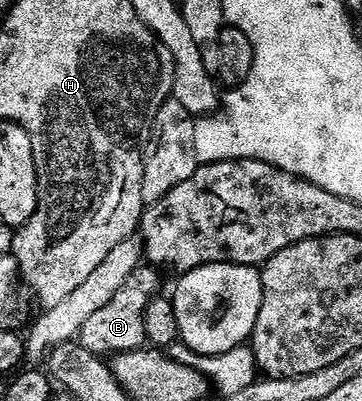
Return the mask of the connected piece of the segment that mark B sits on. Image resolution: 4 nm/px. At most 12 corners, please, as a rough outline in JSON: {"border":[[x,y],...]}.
{"border":[[139,268],[85,321],[78,345],[99,356],[143,349],[159,293]]}

